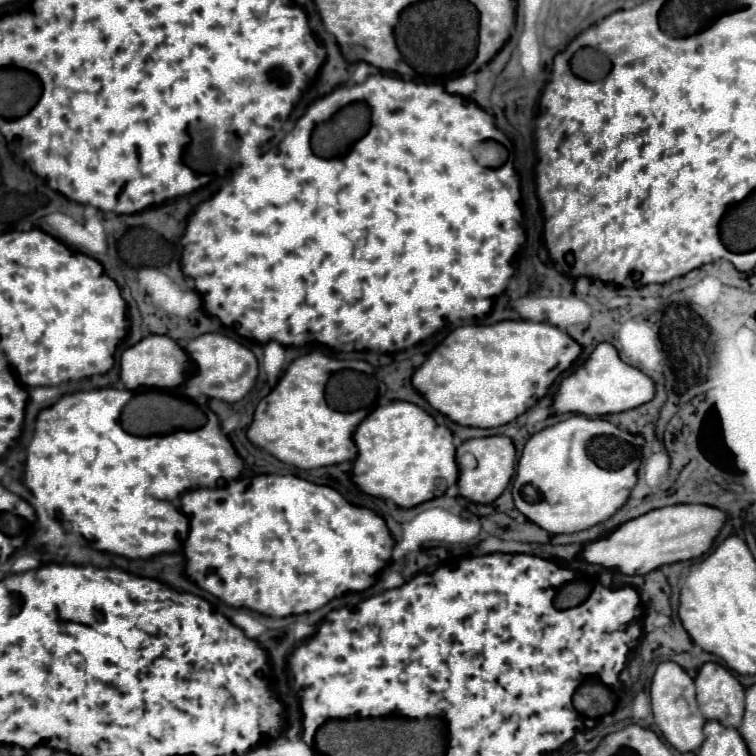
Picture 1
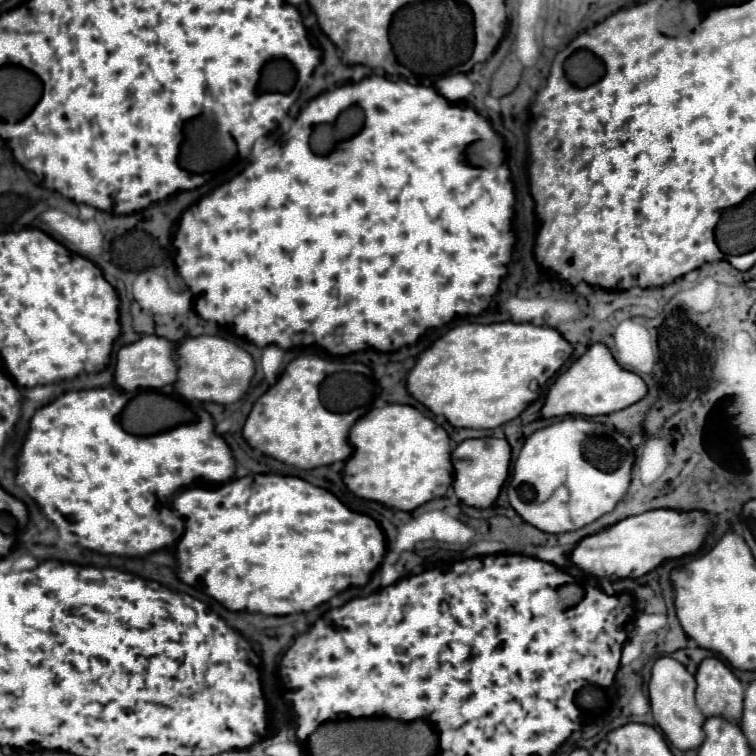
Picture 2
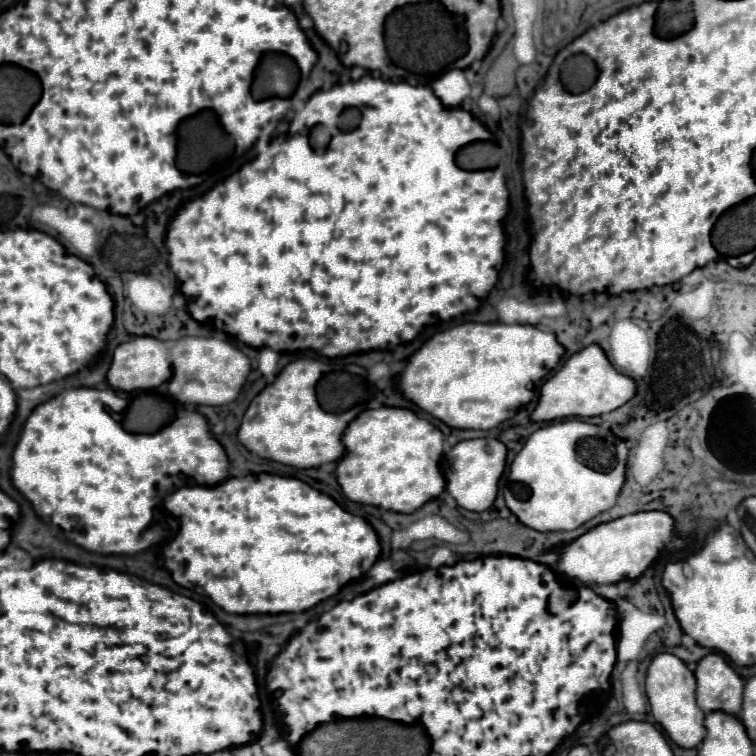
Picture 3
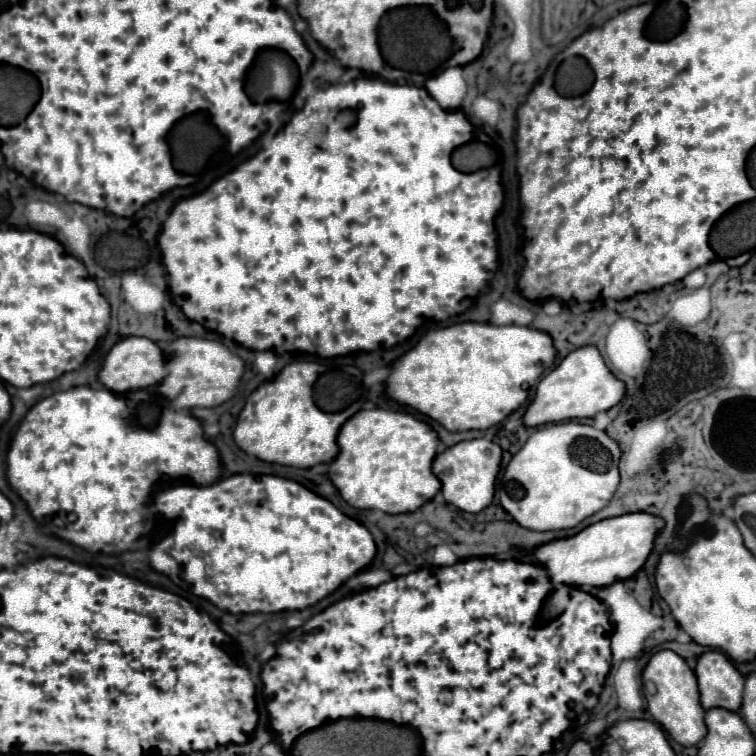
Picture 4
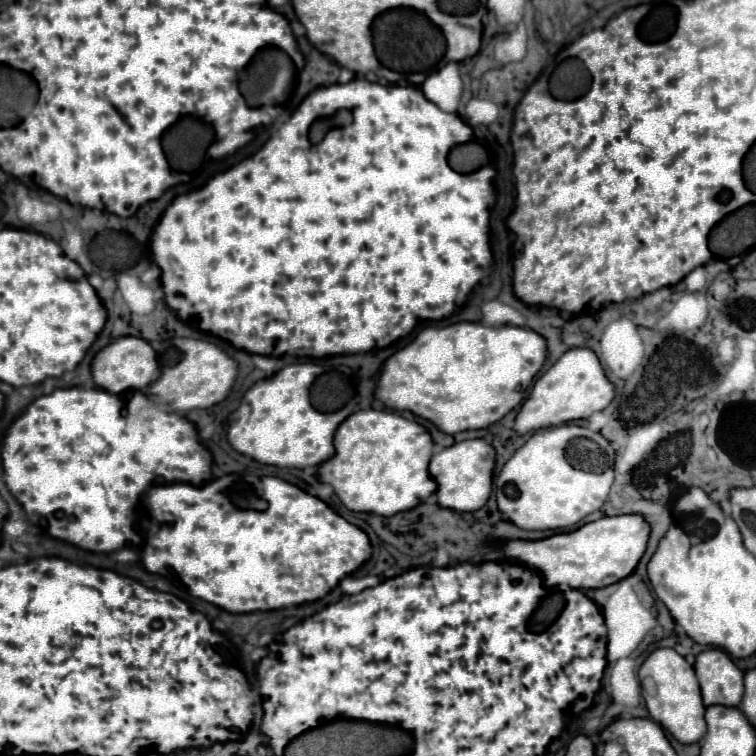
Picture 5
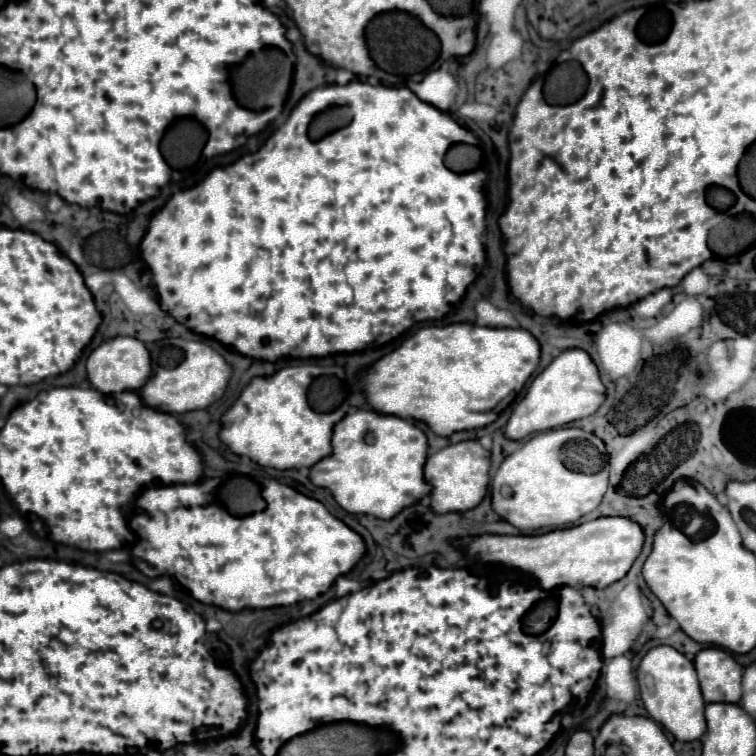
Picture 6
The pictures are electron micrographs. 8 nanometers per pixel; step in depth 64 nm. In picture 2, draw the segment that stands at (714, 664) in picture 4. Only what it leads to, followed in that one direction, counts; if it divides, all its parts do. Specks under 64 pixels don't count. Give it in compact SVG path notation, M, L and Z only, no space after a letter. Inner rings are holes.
M706 658L696 672L694 700L704 716L722 716L728 722L740 722L744 688L732 670L718 658Z

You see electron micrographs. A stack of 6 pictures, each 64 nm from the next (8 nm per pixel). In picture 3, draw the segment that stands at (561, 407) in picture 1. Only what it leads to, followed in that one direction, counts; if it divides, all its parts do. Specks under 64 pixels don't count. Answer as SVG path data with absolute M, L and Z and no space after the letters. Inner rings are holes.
M592 344L572 358L566 360L566 364L544 382L540 388L540 400L536 410L532 412L534 422L550 422L550 420L560 420L568 416L600 416L608 414L622 404L626 404L630 398L636 394L636 382L634 378L620 374L604 354L604 350L598 344Z

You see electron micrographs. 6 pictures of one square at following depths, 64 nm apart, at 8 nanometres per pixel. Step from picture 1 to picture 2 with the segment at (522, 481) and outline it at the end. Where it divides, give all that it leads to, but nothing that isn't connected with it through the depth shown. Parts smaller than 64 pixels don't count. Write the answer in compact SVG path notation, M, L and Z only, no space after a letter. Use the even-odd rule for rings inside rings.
M578 416L560 420L552 426L536 430L522 446L520 456L514 462L512 476L506 482L510 504L528 524L540 528L542 532L562 534L562 532L584 528L594 520L598 520L600 516L612 512L616 504L622 500L622 496L628 492L628 486L632 482L630 478L632 478L634 460L636 454L634 454L632 440L626 438L616 428Z

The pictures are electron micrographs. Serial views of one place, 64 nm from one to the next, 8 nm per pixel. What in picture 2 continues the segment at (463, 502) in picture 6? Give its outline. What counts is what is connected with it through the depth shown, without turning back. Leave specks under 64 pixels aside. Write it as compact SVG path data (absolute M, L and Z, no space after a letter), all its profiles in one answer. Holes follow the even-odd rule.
M504 438L464 440L452 452L454 492L456 492L456 496L468 506L476 506L476 508L492 506L492 502L498 498L498 494L502 490L502 484L508 478L510 460L512 460L512 448Z

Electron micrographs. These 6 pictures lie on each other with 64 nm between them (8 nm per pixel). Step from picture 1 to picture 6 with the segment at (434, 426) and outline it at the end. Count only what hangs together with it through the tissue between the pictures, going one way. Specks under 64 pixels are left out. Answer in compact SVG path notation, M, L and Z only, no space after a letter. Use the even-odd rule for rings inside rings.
M360 410L344 416L334 428L332 454L320 460L310 470L310 480L316 486L330 488L336 502L350 514L372 514L382 520L394 518L406 506L432 492L424 478L428 456L428 438L416 424L374 410ZM366 432L372 432L374 442L366 444Z

